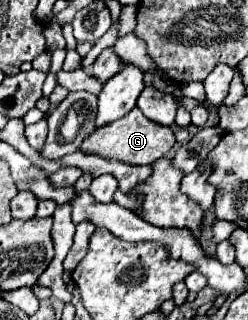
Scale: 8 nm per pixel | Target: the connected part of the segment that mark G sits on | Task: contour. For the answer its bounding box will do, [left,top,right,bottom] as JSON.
[80,107,176,165]

